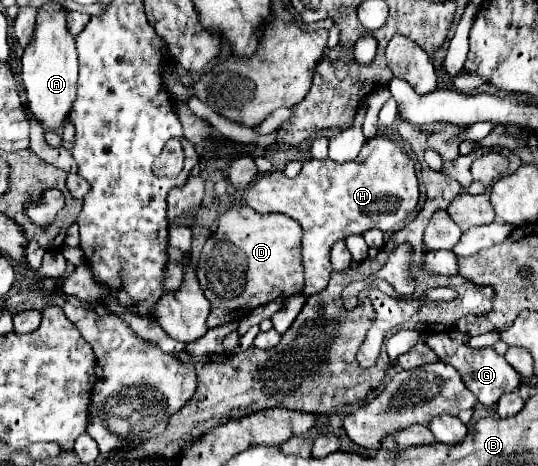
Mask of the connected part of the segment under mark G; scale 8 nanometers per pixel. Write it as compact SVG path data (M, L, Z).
M433 334L433 336L429 336L427 338L427 346L439 356L441 362L451 364L461 374L465 386L477 396L477 400L483 406L495 404L503 394L513 392L521 384L519 372L509 362L505 362L503 356L499 356L491 346L475 350L475 348L471 348L467 344L461 344L461 342L453 340L453 338L449 338L449 334Z

